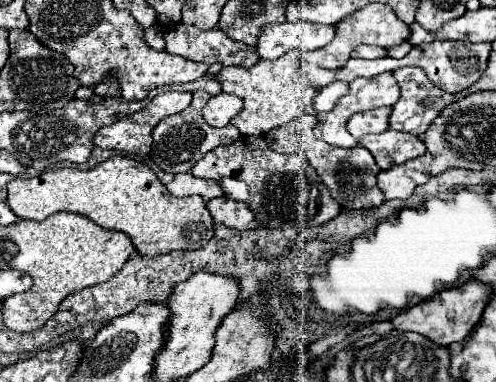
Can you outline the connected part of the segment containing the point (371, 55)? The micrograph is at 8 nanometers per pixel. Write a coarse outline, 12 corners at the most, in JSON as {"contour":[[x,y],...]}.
{"contour":[[360,45],[352,51],[352,57],[378,59],[386,57],[386,49]]}

